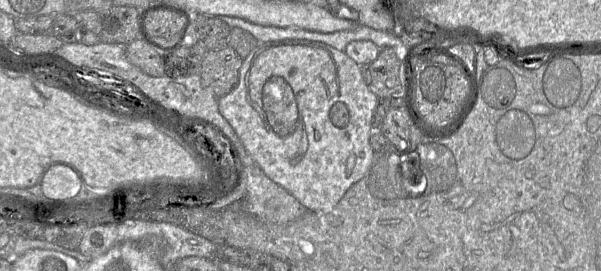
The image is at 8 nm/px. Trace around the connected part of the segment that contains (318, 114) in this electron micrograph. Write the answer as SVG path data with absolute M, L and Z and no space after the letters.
M286 39L274 42L258 42L258 45L242 62L238 84L231 92L218 99L218 107L219 112L234 129L248 154L268 178L287 190L308 211L330 212L342 199L346 191L366 176L374 161L374 150L370 145L370 135L373 131L373 116L378 106L378 99L365 83L362 67L348 57L345 52L322 42Z

